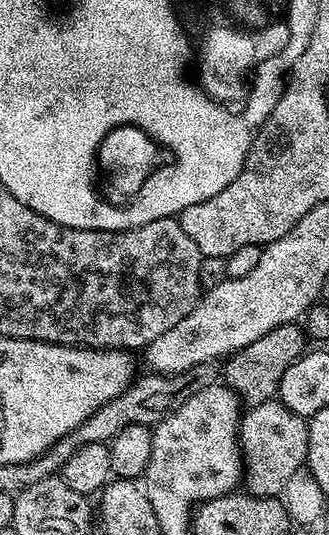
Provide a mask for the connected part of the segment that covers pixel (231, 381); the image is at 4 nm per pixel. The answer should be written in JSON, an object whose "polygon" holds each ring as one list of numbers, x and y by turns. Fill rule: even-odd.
{"polygon":[[281,324,264,334,255,342,233,353,223,365,222,378,226,386,237,393,239,399,247,406,254,407,260,402,273,399,278,392,285,370,299,360,306,351,308,340,305,331,297,324]]}

